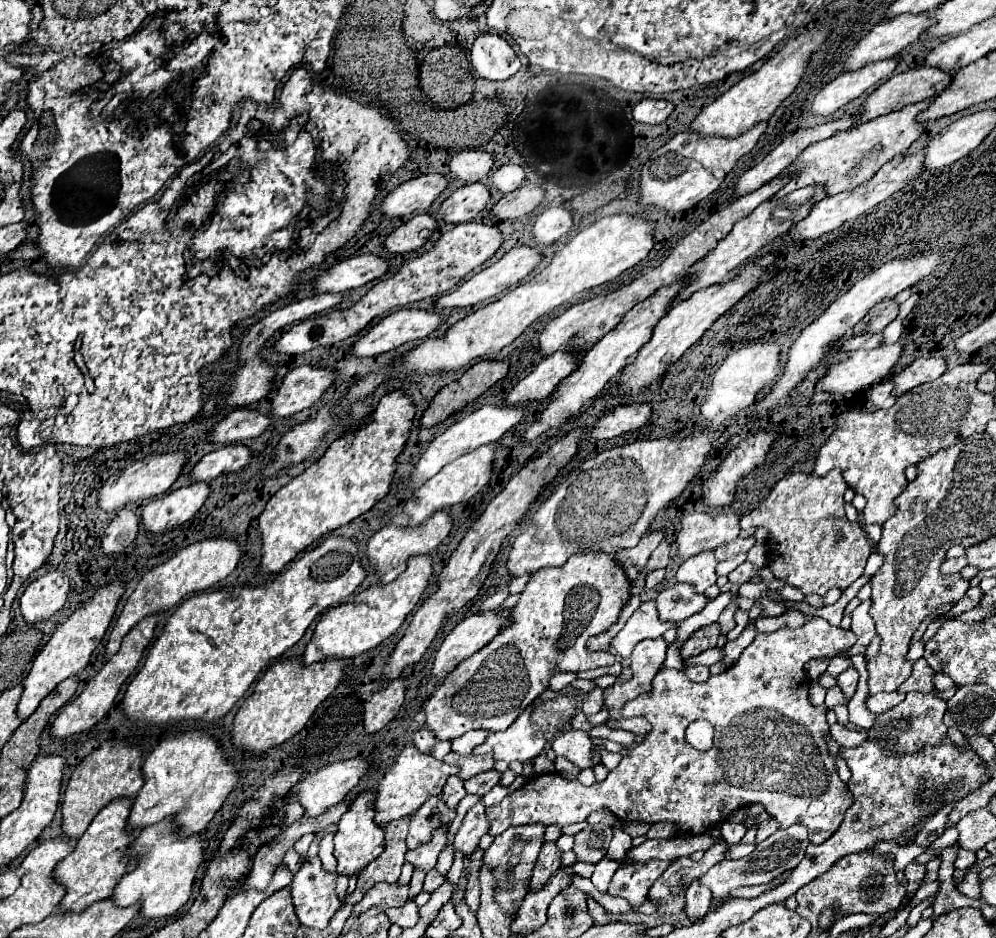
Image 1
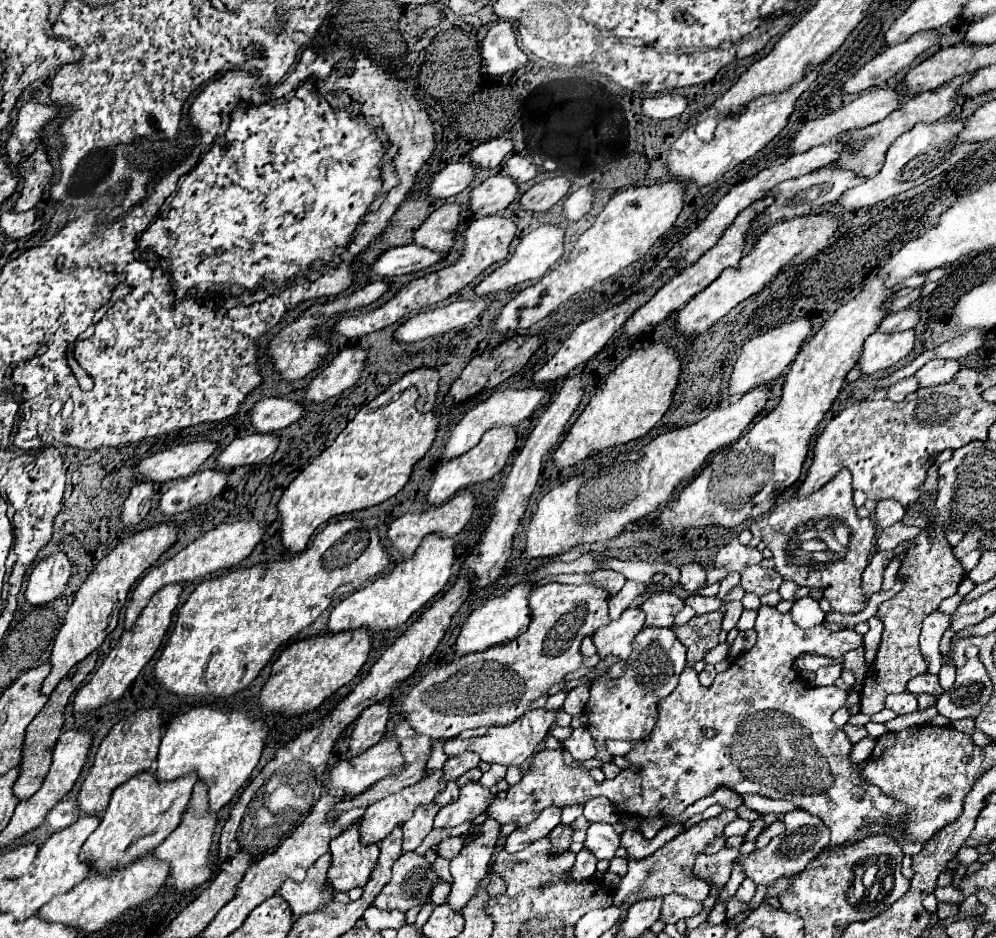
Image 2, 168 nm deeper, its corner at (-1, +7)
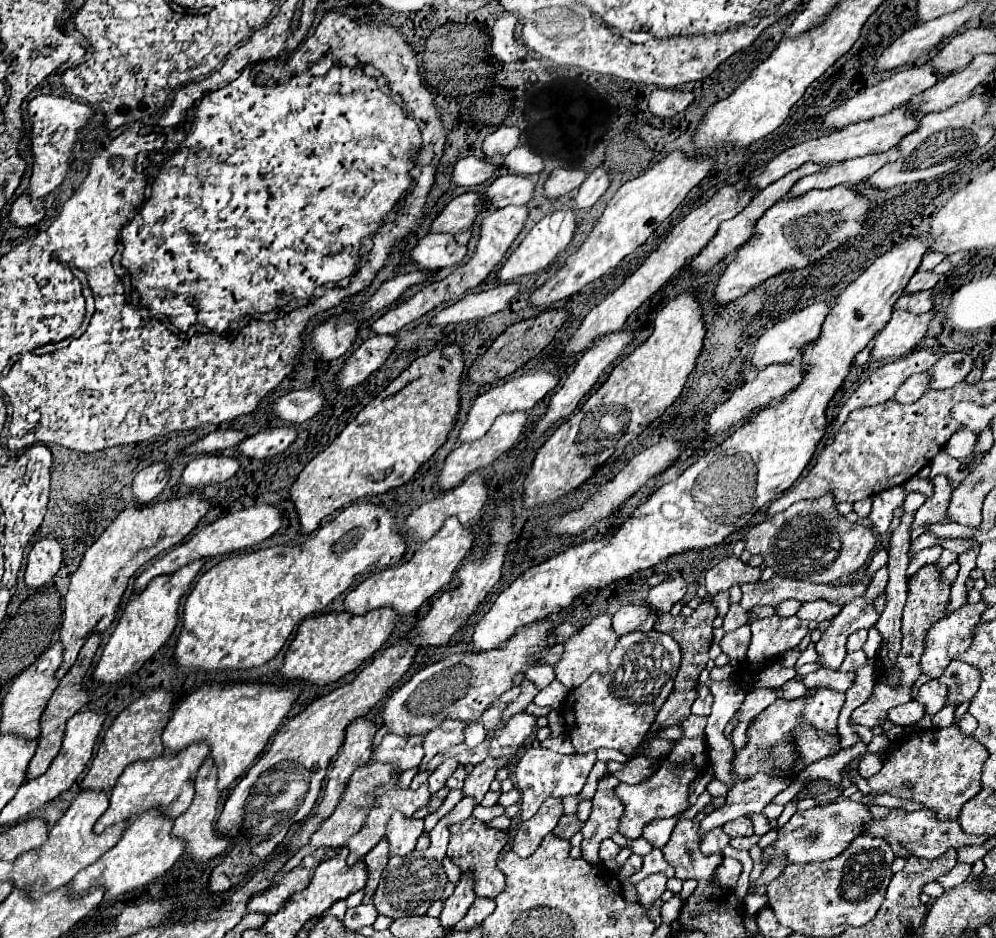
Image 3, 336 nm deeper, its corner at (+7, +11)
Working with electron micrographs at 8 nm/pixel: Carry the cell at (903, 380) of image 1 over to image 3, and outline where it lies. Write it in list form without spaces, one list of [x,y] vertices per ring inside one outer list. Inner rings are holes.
[[[964,352],[944,354],[934,364],[934,368],[926,370],[926,374],[930,376],[930,388],[950,388],[956,382],[962,382],[972,370],[972,366],[972,358]]]

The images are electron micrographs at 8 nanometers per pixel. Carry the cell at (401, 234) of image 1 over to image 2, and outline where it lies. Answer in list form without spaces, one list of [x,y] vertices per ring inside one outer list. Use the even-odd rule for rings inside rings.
[[[444,204],[434,210],[428,220],[416,230],[414,242],[434,252],[448,252],[454,244],[454,234],[460,226],[460,206]]]

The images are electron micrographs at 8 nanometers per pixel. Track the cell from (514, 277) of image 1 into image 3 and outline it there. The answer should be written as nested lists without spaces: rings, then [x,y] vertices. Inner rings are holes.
[[[558,210],[554,214],[544,216],[518,244],[518,248],[510,254],[510,258],[504,262],[504,266],[496,274],[496,284],[508,284],[514,278],[520,278],[524,274],[534,274],[538,270],[544,270],[572,240],[576,228],[576,216],[572,210]]]

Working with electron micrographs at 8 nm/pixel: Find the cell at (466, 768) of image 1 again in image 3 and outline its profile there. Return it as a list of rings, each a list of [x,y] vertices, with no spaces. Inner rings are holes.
[[[454,758],[444,760],[444,762],[430,774],[430,778],[428,778],[428,788],[430,788],[430,792],[432,792],[432,794],[438,792],[438,790],[446,784],[448,776],[450,776],[456,768],[458,768],[458,760],[454,760]]]

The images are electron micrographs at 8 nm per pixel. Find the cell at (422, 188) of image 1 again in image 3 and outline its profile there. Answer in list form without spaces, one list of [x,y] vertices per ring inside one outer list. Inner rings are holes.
[[[468,156],[456,162],[454,166],[454,176],[452,176],[452,184],[454,186],[474,186],[474,184],[482,184],[486,182],[492,174],[494,174],[496,166],[476,158],[476,156]]]

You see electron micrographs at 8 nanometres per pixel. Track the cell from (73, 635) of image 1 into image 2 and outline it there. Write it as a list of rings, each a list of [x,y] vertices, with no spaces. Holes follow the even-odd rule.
[[[156,524],[152,528],[146,528],[126,540],[122,540],[106,558],[98,562],[94,572],[84,580],[80,590],[74,596],[74,602],[70,604],[66,612],[64,626],[58,632],[50,662],[52,662],[52,672],[42,684],[42,692],[52,694],[52,690],[58,686],[58,682],[70,672],[72,666],[82,662],[90,652],[94,652],[108,632],[112,632],[118,624],[120,608],[126,602],[126,596],[134,582],[174,544],[178,542],[178,530],[174,524]]]

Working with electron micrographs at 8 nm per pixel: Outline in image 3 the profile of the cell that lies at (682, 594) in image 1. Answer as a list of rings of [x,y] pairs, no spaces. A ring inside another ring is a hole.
[[[628,604],[622,606],[614,616],[612,616],[612,628],[616,630],[618,636],[626,634],[626,632],[634,632],[634,630],[644,630],[650,632],[652,626],[658,620],[658,612],[654,612],[654,608],[650,606],[640,606],[640,604]]]

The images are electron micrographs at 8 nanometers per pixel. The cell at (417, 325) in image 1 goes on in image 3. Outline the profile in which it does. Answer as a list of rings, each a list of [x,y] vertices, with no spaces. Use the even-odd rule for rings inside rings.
[[[502,284],[484,292],[470,292],[464,298],[442,308],[430,324],[450,324],[450,322],[468,322],[476,318],[490,316],[506,308],[518,292],[516,284]]]

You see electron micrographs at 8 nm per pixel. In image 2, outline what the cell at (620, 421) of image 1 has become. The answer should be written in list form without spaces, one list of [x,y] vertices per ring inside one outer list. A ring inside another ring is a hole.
[[[658,342],[630,354],[596,390],[584,412],[568,430],[564,442],[552,454],[550,460],[554,468],[566,470],[596,452],[644,438],[670,408],[680,372],[682,358],[676,348],[666,342]]]

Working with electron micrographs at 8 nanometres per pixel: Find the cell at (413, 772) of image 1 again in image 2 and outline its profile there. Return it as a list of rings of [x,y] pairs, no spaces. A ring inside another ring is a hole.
[[[434,770],[430,776],[422,778],[418,784],[406,786],[406,788],[402,788],[400,792],[396,792],[396,794],[392,794],[392,796],[386,796],[386,798],[374,802],[374,804],[370,804],[370,806],[366,808],[366,814],[364,814],[362,824],[360,824],[362,844],[378,844],[378,842],[382,842],[396,826],[404,824],[404,822],[412,816],[414,808],[418,808],[418,806],[422,806],[422,804],[430,804],[430,802],[434,800],[434,796],[440,794],[442,790],[444,790],[442,770]]]

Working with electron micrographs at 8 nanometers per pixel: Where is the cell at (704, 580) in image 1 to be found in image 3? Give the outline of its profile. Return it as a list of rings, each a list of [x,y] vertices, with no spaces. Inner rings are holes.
[[[672,574],[668,580],[656,584],[654,588],[650,588],[646,604],[650,604],[660,614],[664,614],[672,608],[672,604],[676,604],[684,598],[686,586],[688,586],[688,582],[680,574]]]

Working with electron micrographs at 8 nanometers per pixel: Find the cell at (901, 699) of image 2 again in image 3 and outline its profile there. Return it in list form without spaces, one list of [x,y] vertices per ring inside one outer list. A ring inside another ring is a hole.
[[[910,700],[908,704],[900,704],[900,706],[894,706],[890,708],[888,712],[888,718],[898,724],[898,726],[910,726],[910,724],[916,724],[920,718],[924,716],[924,706],[916,700]]]

